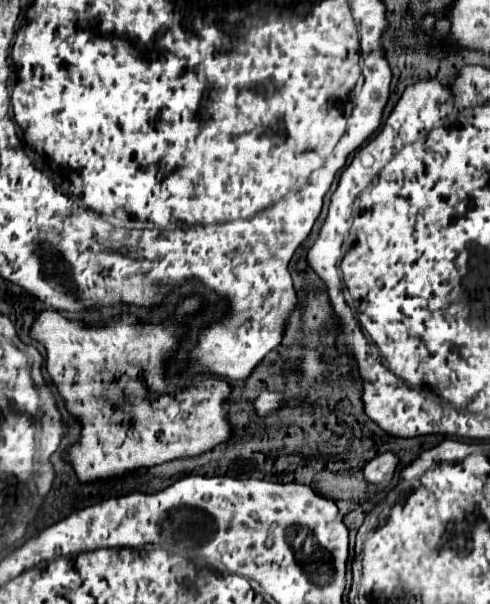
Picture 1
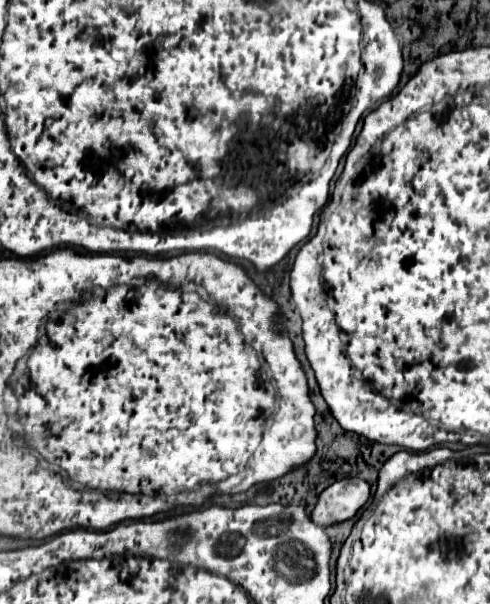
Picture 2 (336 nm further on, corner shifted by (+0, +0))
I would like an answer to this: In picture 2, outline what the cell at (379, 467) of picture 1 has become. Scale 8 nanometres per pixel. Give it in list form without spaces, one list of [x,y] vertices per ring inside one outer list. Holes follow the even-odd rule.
[[[342,478],[328,486],[312,512],[312,520],[322,526],[352,518],[370,498],[370,484],[362,478]]]

